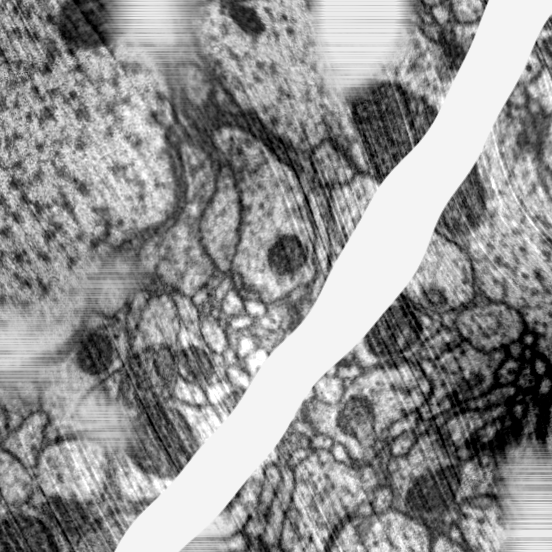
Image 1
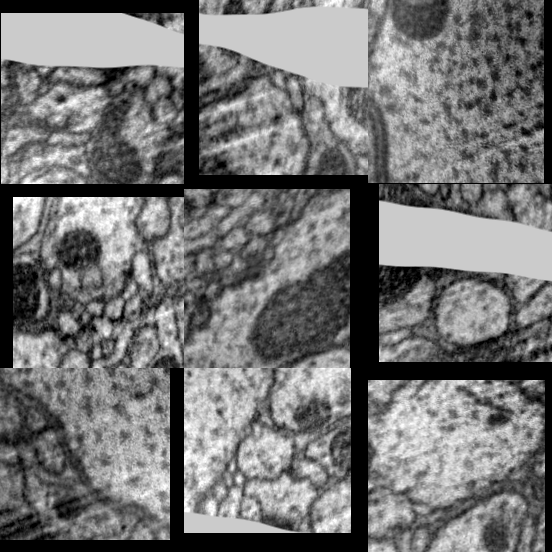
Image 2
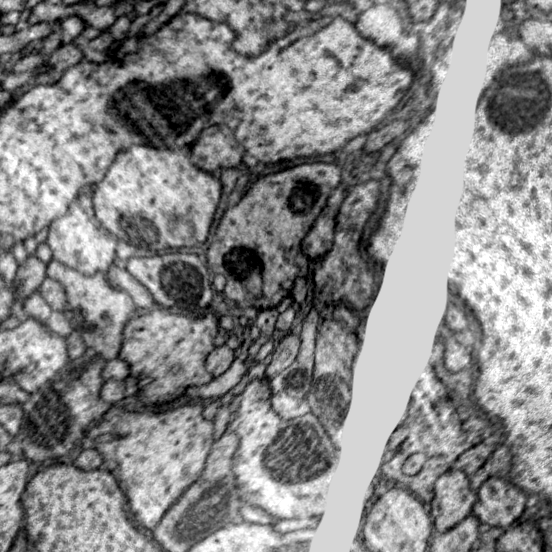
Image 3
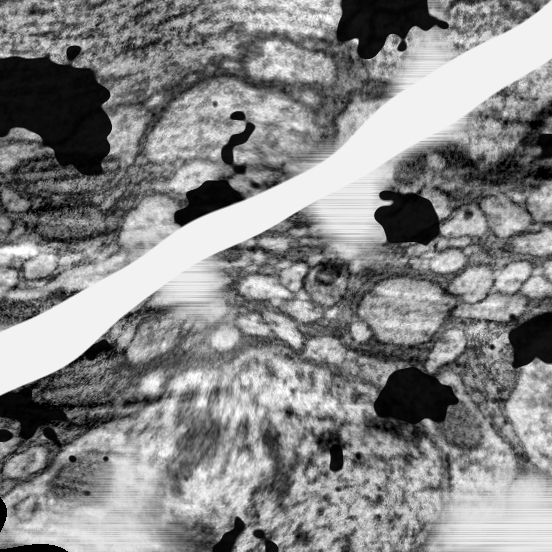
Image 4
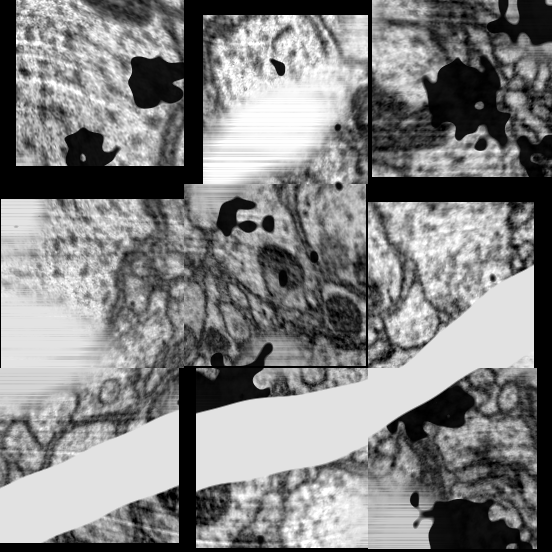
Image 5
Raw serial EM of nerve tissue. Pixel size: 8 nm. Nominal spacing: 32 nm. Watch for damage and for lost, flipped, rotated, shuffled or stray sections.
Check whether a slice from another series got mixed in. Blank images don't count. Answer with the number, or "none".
4

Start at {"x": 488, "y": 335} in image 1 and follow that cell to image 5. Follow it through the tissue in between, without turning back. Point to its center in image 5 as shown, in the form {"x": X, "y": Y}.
{"x": 412, "y": 324}

